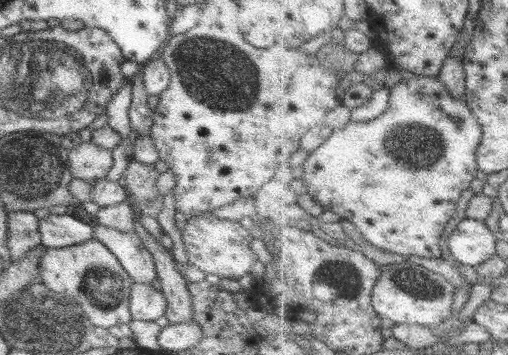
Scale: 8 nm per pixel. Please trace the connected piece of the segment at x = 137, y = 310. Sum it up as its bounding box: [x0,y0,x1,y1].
[128,282,166,321]

